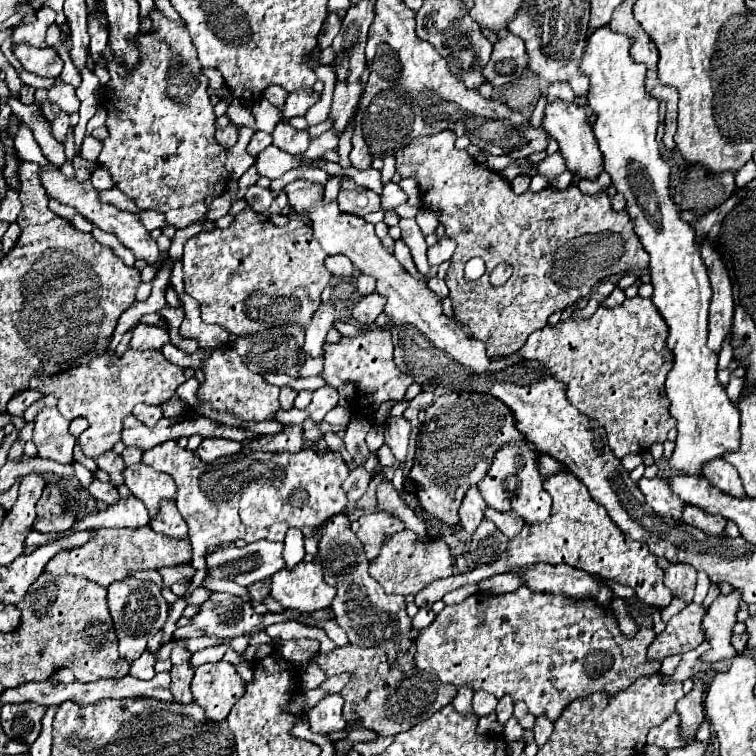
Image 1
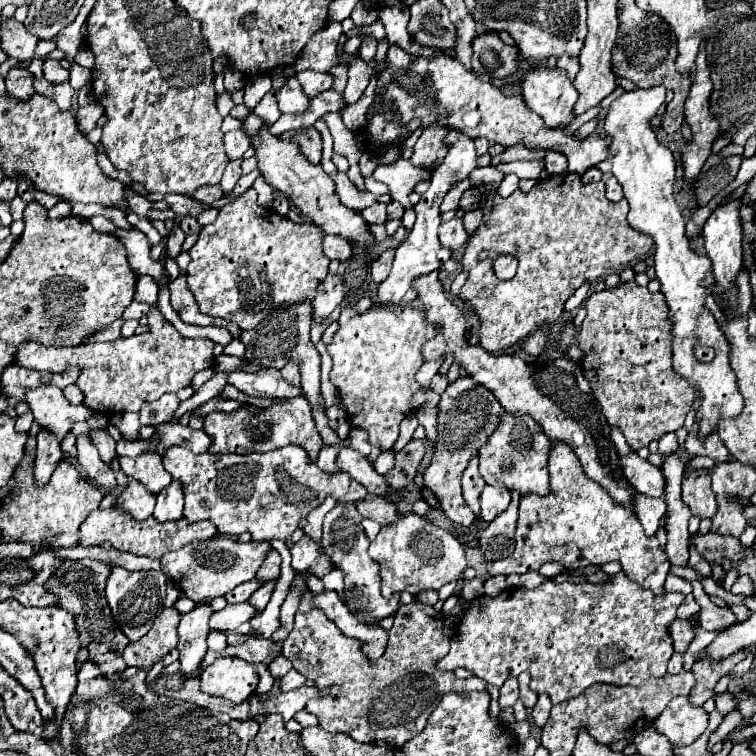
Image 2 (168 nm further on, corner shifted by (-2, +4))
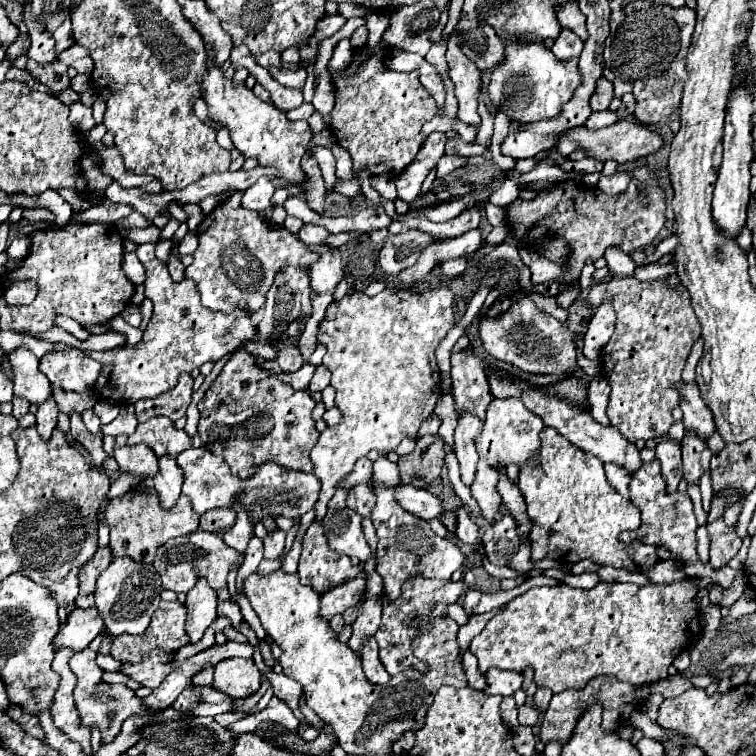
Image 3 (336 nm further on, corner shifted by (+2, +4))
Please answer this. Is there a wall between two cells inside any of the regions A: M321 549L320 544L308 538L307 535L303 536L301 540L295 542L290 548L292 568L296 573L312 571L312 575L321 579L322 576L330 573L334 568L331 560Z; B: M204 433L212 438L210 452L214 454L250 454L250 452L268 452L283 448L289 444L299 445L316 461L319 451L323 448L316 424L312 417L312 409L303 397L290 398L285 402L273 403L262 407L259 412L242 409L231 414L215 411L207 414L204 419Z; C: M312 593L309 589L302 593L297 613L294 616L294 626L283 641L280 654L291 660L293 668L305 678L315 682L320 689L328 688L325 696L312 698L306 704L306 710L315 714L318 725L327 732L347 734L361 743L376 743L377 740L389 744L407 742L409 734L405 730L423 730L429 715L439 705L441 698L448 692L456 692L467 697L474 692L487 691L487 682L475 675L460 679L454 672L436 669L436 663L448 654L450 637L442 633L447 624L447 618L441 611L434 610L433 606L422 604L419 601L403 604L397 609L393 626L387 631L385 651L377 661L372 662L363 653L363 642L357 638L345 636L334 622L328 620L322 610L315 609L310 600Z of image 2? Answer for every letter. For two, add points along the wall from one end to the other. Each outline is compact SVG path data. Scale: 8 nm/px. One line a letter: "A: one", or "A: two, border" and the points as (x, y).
A: one
B: one
C: one

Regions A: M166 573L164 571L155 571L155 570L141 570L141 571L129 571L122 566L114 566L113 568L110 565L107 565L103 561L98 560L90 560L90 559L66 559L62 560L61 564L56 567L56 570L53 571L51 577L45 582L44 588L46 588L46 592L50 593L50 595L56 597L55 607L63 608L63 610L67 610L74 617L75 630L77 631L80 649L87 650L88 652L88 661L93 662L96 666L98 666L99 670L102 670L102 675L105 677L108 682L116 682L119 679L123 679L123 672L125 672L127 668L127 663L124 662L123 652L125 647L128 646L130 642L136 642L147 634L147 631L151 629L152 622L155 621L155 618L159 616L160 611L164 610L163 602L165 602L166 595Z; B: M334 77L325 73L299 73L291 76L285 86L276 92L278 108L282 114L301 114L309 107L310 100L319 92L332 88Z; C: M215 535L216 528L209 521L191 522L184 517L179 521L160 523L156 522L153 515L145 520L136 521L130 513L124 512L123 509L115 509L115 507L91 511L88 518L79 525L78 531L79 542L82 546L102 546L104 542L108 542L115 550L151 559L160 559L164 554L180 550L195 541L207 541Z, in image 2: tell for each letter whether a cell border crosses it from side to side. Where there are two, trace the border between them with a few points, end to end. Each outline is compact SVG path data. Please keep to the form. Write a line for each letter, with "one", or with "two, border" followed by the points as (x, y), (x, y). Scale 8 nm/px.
A: two, border (112, 568), (106, 578), (104, 596), (115, 624), (130, 641)
B: two, border (297, 75), (296, 77), (302, 85), (302, 89), (311, 99)
C: one

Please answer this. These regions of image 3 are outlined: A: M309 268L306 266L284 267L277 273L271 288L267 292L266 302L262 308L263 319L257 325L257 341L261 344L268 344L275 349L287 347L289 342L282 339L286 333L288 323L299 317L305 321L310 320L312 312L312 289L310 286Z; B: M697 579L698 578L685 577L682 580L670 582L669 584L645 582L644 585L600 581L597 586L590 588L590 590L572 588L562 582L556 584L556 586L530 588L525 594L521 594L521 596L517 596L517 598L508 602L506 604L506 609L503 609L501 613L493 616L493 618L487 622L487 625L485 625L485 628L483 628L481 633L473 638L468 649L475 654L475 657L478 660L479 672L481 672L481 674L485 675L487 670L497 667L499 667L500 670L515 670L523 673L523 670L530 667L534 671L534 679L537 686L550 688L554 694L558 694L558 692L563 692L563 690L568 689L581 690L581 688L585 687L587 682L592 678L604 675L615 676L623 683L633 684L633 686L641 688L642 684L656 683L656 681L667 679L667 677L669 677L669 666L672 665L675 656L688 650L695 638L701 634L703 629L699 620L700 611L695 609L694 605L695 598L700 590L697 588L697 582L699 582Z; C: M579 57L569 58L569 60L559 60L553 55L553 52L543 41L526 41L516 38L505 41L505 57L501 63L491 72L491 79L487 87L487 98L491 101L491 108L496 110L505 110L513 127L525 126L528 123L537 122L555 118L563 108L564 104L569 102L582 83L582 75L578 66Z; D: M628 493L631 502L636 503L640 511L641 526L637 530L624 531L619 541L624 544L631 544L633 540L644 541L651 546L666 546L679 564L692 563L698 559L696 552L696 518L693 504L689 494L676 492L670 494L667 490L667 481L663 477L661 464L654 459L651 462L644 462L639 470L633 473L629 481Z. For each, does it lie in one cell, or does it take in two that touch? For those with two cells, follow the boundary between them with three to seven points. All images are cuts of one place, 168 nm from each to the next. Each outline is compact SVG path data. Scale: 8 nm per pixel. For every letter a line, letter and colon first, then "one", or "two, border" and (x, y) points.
A: one
B: one
C: one
D: one

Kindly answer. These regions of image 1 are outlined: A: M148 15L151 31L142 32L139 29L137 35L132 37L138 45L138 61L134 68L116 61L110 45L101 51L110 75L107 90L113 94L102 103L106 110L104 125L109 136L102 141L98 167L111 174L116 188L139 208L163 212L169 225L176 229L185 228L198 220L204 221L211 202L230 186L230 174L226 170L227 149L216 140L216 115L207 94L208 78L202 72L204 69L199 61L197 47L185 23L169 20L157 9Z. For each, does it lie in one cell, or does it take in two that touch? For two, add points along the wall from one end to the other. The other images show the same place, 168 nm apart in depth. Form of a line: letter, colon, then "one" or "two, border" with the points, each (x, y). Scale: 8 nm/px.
A: one

